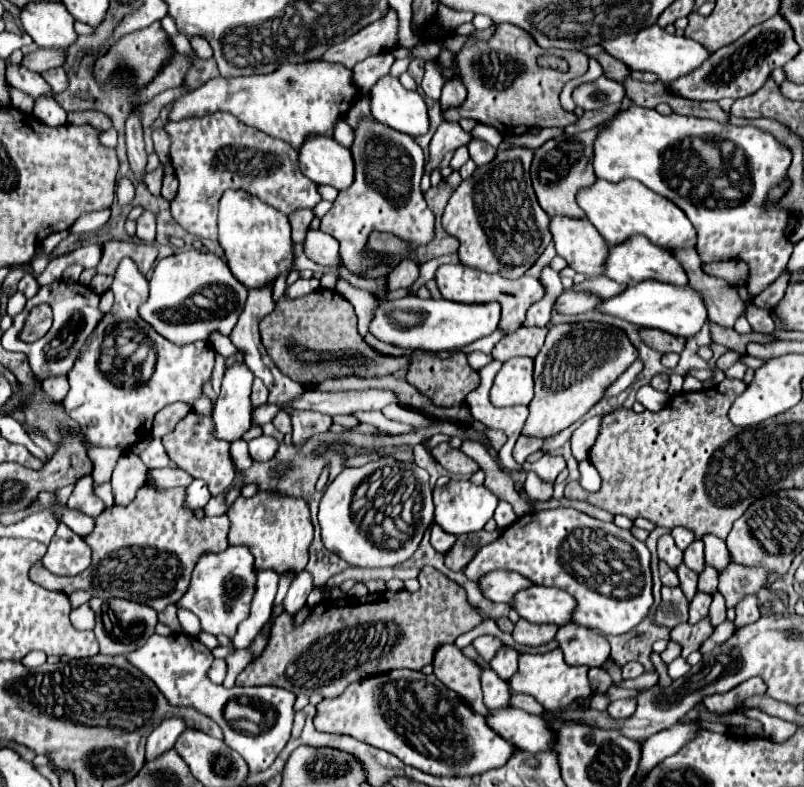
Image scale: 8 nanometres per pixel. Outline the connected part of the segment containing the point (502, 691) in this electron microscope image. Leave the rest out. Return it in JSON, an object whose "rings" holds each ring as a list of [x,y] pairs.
{"rings":[[[482,668],[482,690],[486,708],[508,706],[508,684],[496,676],[496,672]]]}

